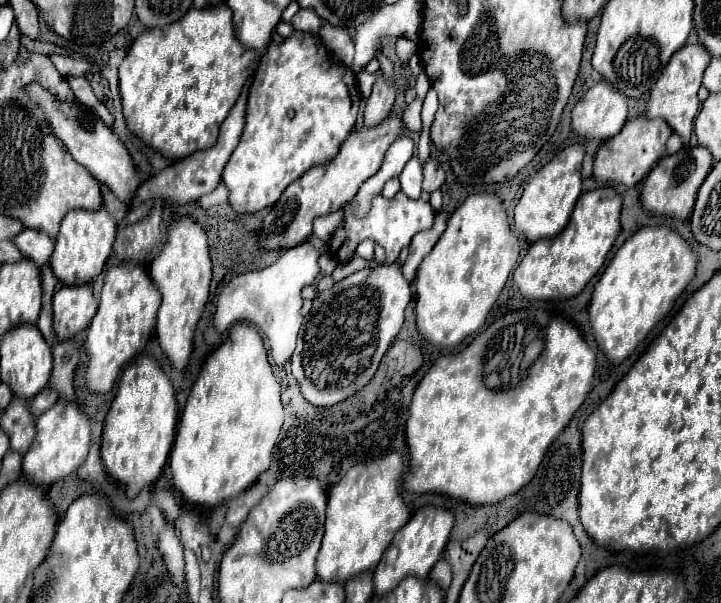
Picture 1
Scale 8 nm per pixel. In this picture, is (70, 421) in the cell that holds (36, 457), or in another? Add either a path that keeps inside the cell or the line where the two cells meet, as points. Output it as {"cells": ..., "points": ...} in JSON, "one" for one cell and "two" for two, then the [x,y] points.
{"cells":"one","points":[[56,440]]}

